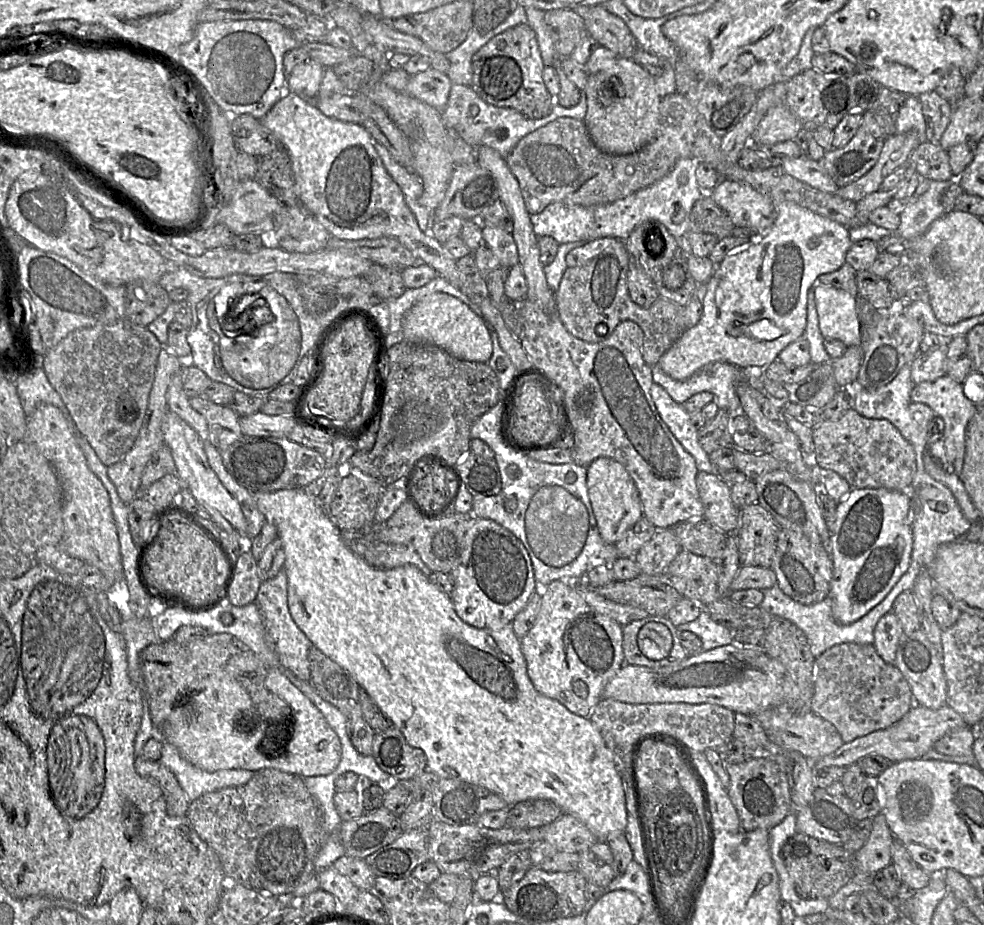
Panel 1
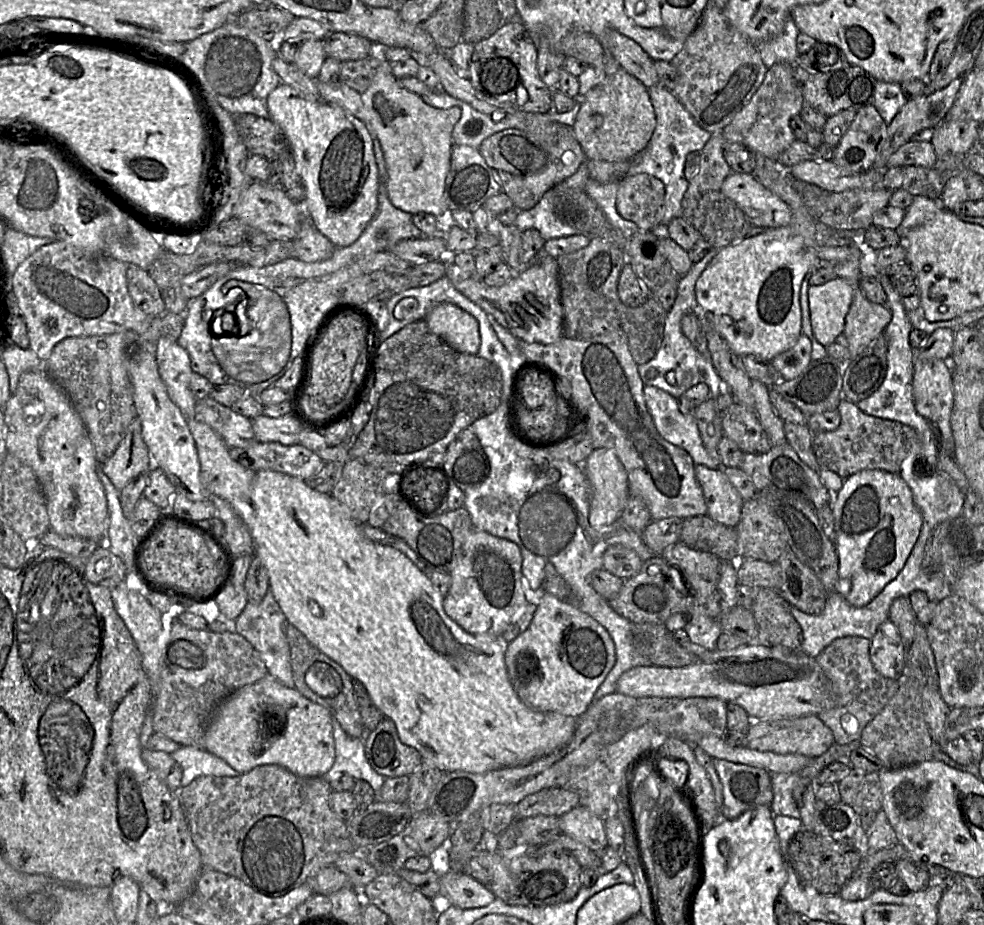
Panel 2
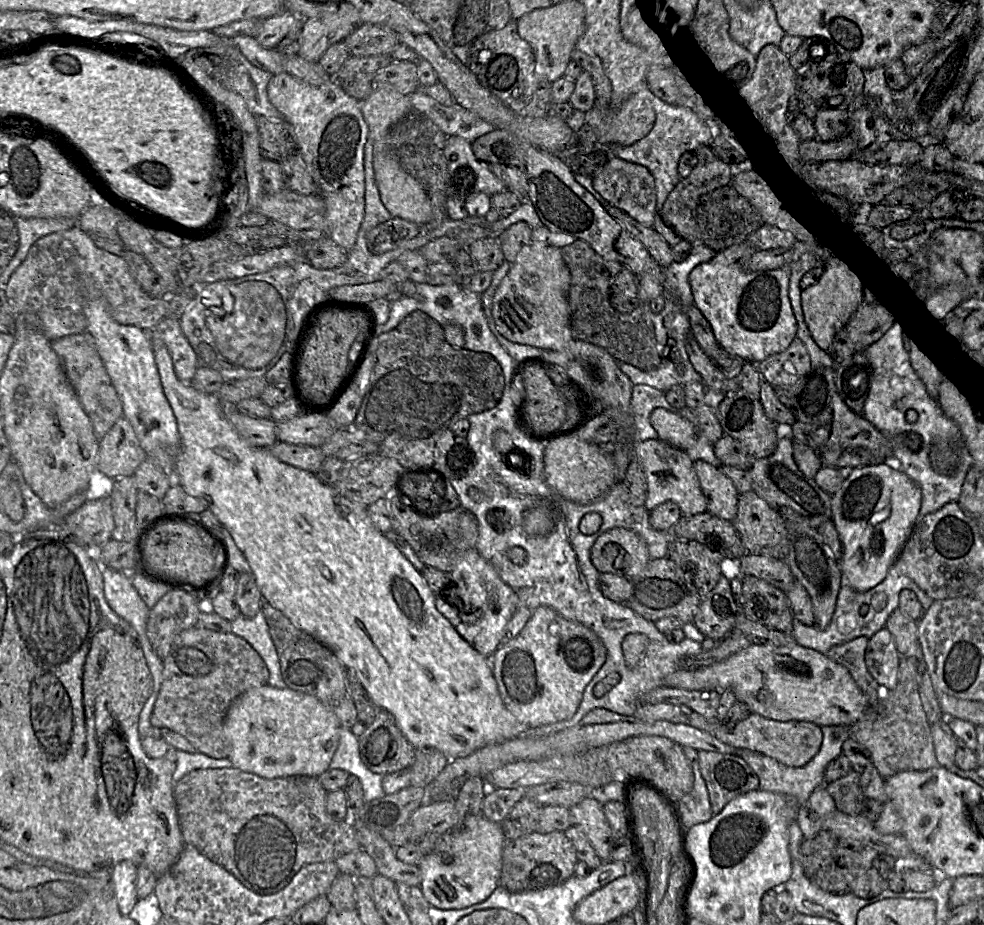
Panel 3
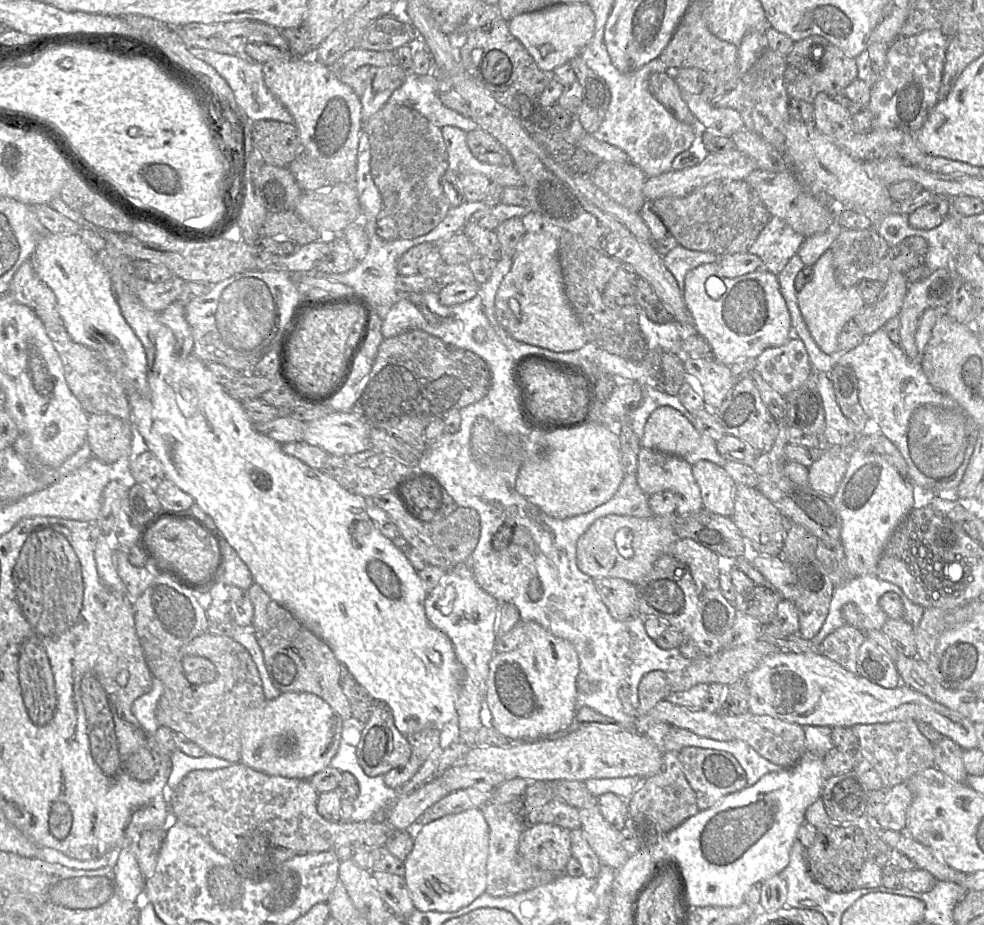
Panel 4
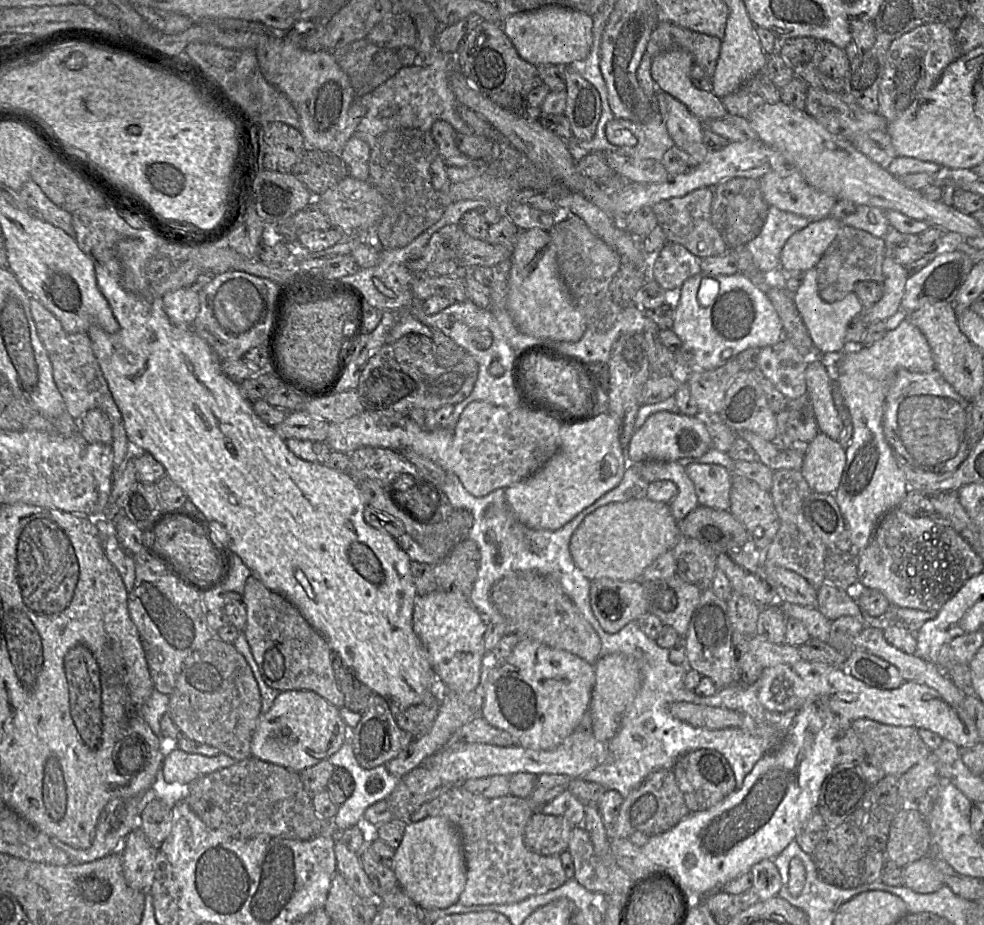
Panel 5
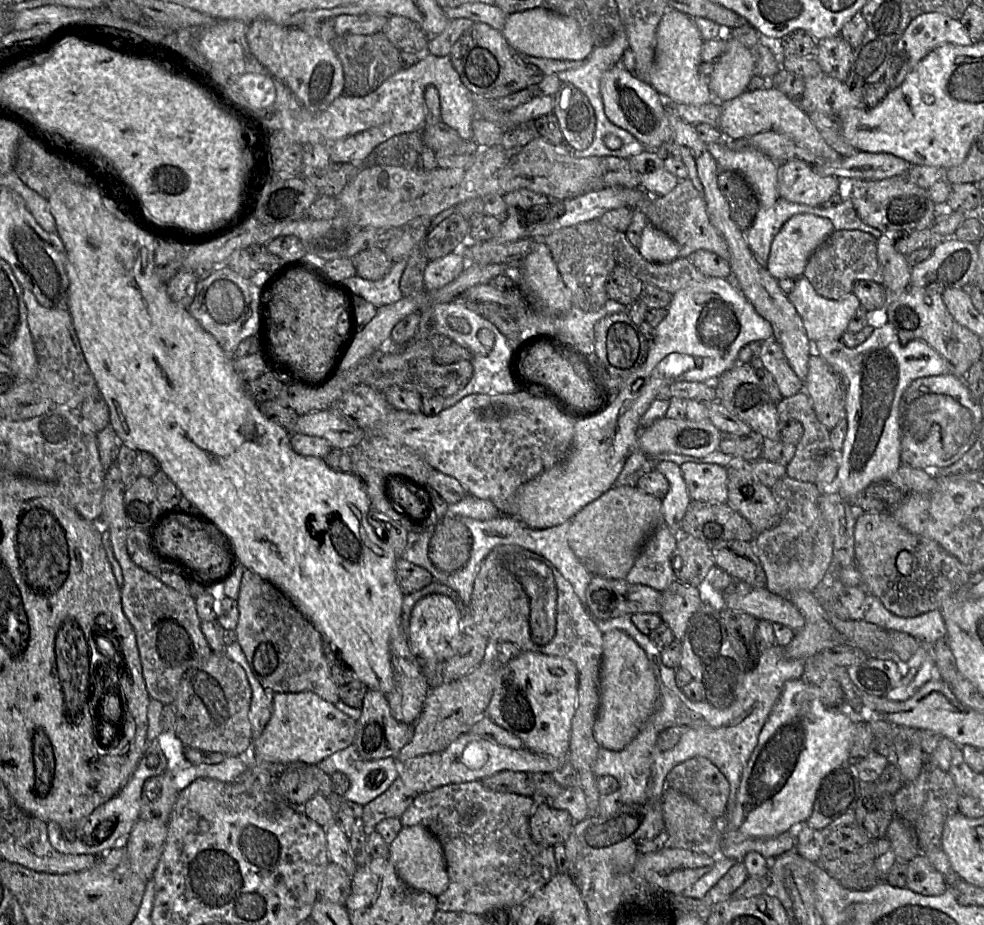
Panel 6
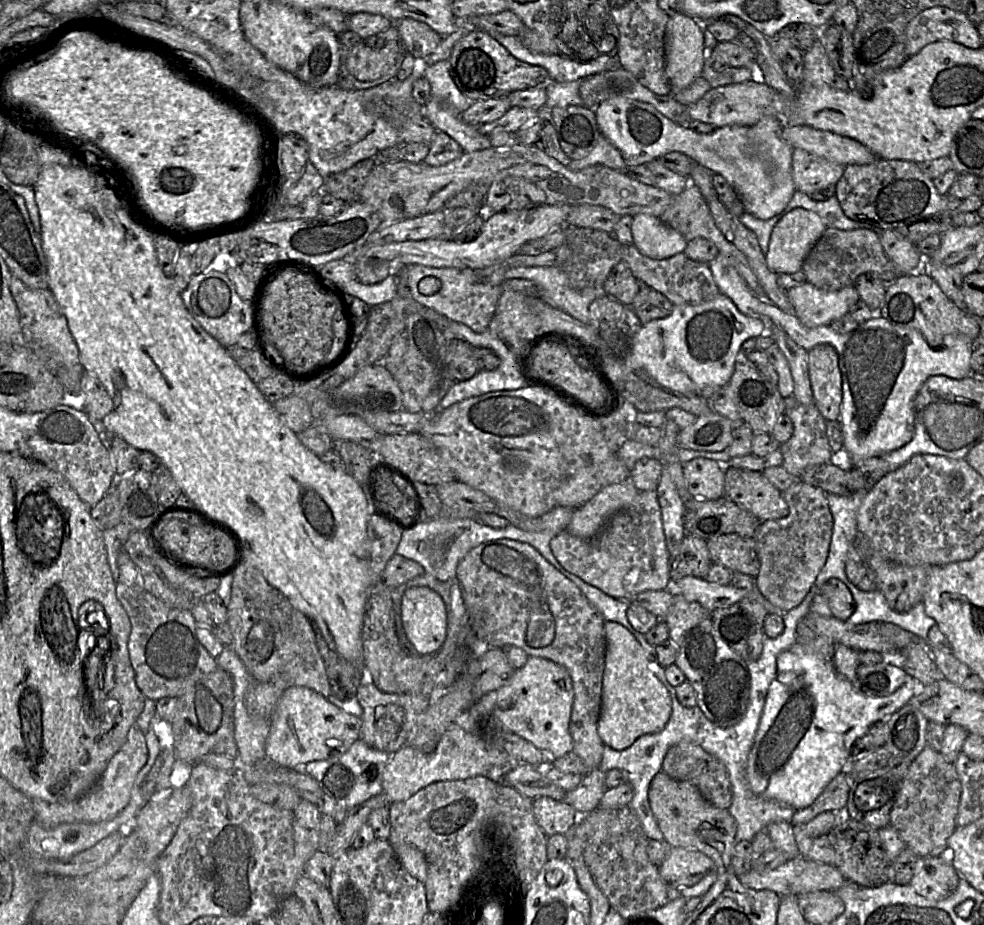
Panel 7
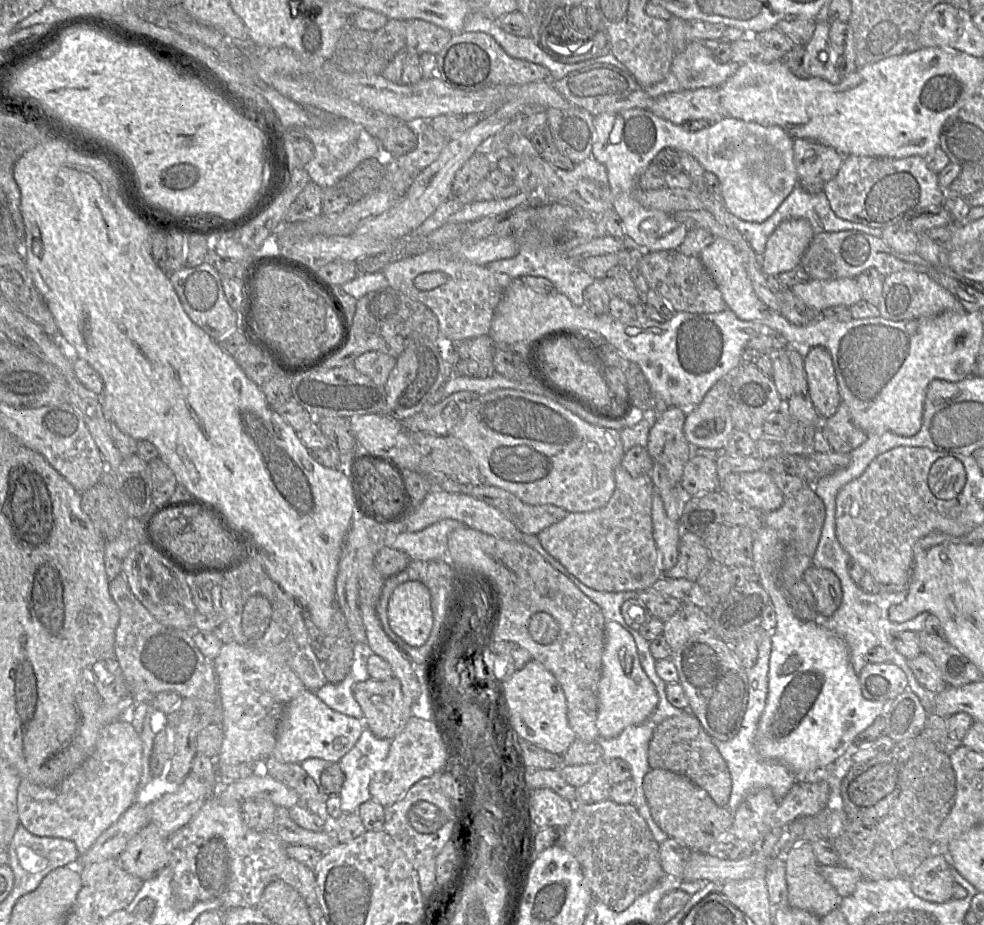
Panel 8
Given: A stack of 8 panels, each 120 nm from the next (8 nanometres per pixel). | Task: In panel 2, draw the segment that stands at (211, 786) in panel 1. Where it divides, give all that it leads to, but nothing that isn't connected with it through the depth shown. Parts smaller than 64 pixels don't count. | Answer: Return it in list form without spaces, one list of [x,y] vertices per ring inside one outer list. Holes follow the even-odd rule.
[[[180,746],[175,752],[169,754],[182,768],[182,787],[200,776],[234,777],[240,775],[223,759],[201,748]]]

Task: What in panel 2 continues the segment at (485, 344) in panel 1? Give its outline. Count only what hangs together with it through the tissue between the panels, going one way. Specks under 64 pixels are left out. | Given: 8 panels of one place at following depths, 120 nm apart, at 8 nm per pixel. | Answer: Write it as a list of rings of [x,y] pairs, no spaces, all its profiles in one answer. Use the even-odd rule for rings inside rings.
[[[442,302],[425,316],[429,329],[455,350],[466,354],[478,354],[481,338],[479,323],[475,317],[460,307]]]

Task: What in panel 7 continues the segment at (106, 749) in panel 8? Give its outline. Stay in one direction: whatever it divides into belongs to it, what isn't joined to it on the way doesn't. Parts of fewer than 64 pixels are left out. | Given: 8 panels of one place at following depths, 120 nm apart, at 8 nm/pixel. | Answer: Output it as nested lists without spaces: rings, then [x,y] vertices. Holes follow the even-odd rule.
[[[137,727],[129,729],[125,743],[111,758],[96,784],[81,798],[69,803],[50,803],[41,799],[31,799],[34,821],[43,828],[52,828],[62,823],[98,823],[119,814],[129,803],[133,783],[138,772],[147,763],[149,753],[144,733]]]

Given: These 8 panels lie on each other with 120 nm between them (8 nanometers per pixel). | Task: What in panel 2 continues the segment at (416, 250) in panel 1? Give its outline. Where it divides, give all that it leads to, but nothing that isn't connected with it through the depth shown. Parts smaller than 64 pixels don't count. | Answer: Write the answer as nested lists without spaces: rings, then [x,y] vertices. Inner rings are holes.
[[[283,82],[270,92],[267,104],[269,118],[284,131],[304,182],[310,223],[336,248],[353,244],[377,211],[382,183],[367,125],[348,110],[306,98]],[[542,254],[517,272],[509,282],[498,287],[485,284],[477,276],[465,275],[447,258],[445,276],[459,292],[479,305],[490,317],[494,317],[520,342],[553,344],[563,337],[564,311],[556,258]]]

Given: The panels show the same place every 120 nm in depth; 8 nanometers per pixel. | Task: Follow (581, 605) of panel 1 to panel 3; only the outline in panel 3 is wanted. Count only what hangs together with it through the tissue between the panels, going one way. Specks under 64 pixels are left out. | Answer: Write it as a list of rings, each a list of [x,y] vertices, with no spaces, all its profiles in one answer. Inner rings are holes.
[[[539,606],[510,642],[490,657],[499,695],[505,708],[529,728],[573,717],[583,691],[604,664],[607,650],[599,637],[579,622],[571,621],[548,606]]]

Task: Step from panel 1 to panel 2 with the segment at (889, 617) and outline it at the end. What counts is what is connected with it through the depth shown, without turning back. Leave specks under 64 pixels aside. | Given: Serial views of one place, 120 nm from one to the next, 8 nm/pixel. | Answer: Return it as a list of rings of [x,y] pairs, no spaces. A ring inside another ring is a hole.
[[[887,619],[870,641],[869,655],[875,670],[883,677],[897,679],[905,673],[906,646],[895,625]]]

